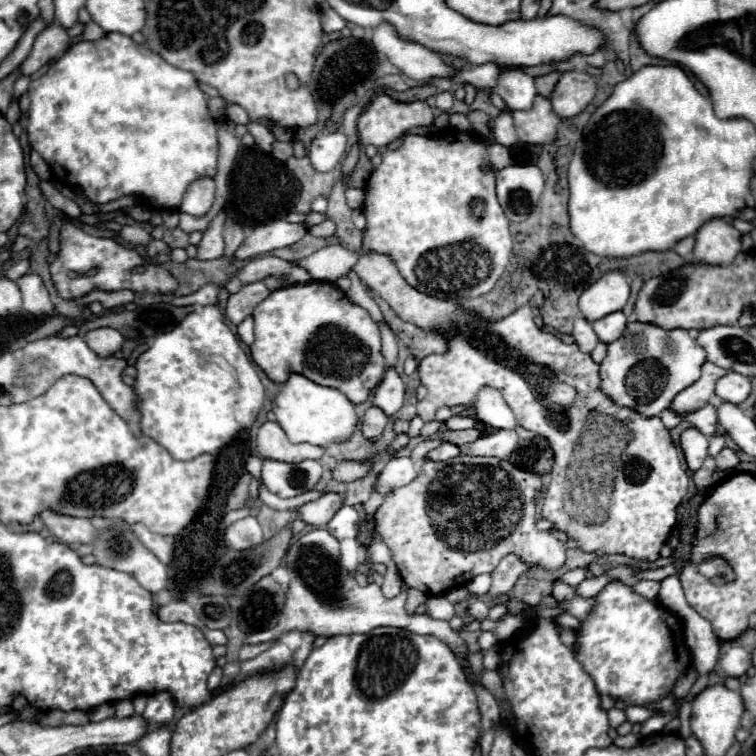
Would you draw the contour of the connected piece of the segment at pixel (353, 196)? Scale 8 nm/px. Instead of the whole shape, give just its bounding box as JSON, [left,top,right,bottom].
[345,186,363,208]

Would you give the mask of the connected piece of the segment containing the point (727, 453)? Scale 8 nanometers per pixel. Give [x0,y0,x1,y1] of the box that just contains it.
[717,448,739,472]

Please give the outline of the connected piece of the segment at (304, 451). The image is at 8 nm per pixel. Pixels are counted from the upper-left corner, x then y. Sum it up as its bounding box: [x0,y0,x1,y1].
[257,422,325,464]

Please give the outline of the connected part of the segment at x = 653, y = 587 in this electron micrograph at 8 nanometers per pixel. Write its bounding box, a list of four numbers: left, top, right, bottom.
[635,580,659,598]

